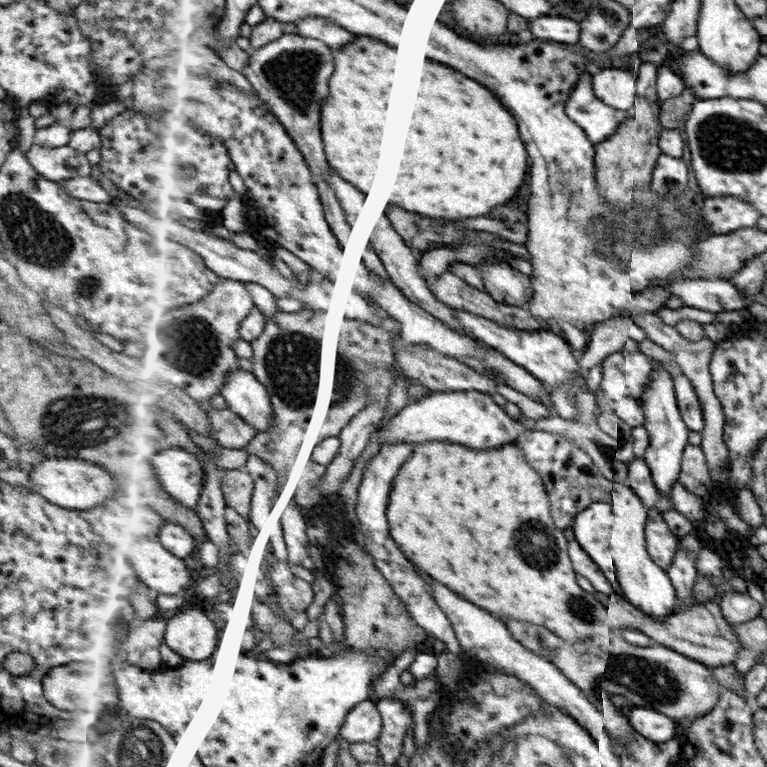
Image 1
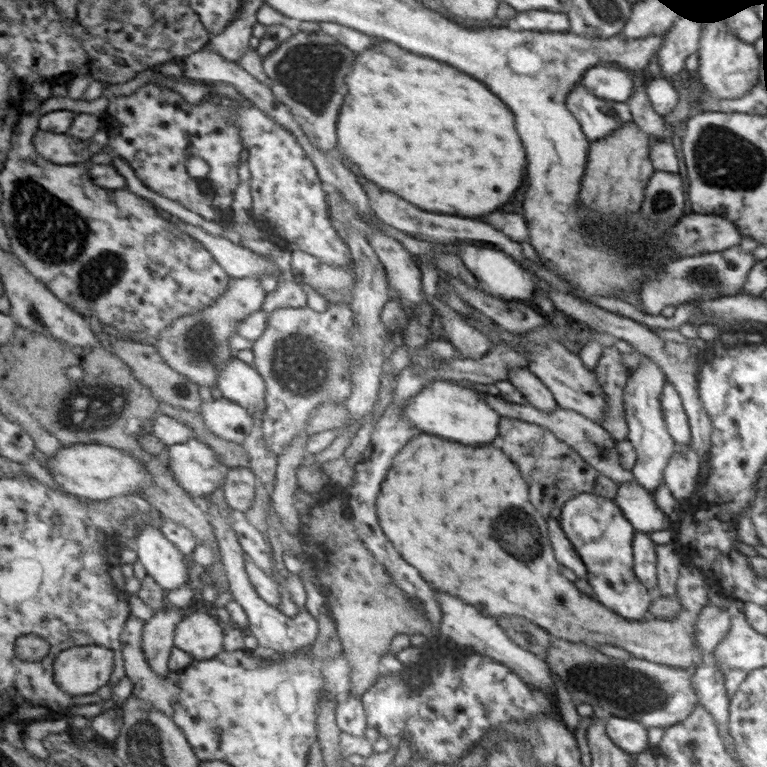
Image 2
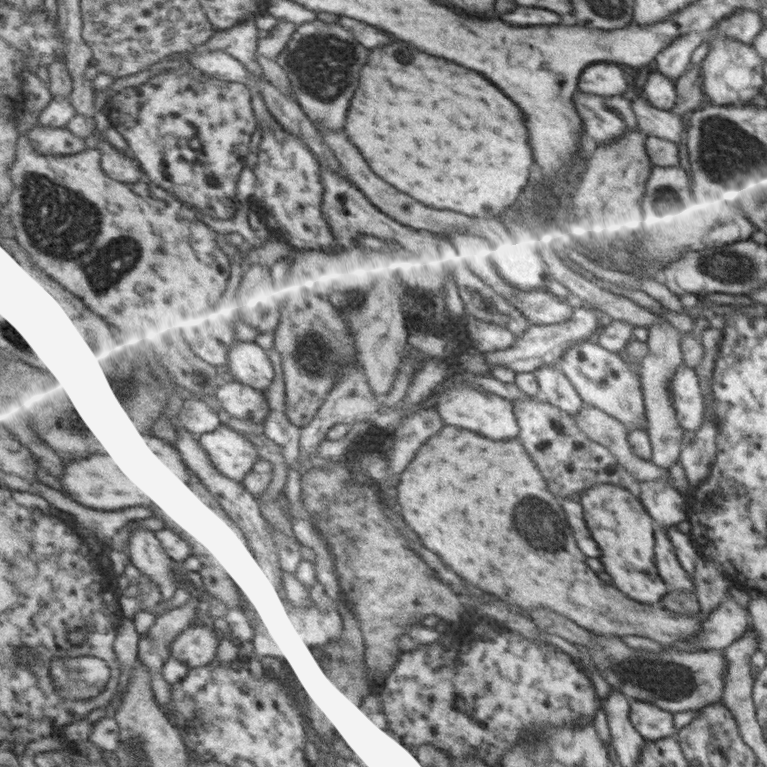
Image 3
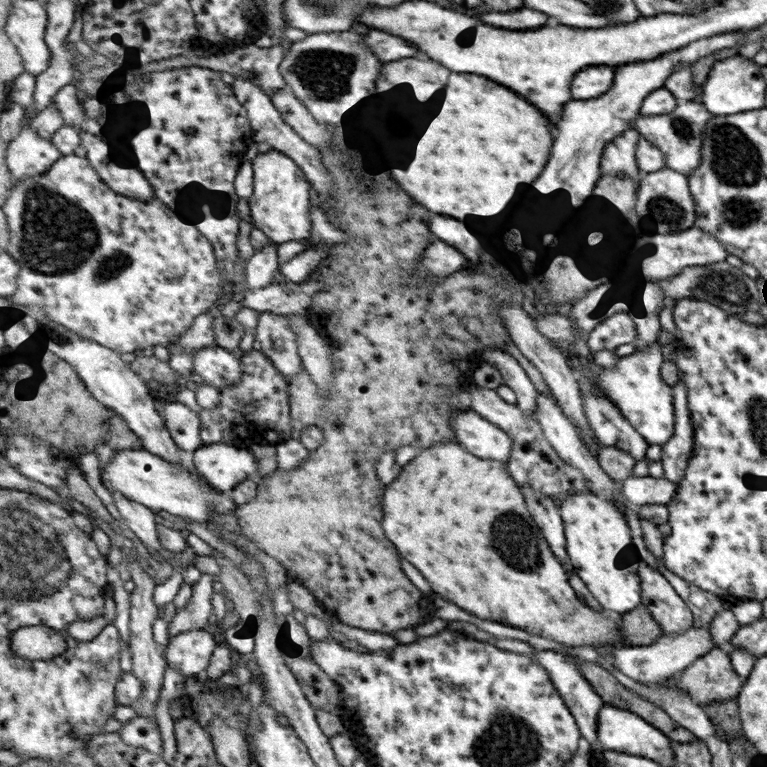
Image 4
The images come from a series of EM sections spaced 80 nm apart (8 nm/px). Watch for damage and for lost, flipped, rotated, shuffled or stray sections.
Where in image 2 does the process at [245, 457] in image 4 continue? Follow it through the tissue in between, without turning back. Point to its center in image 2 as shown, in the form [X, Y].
[194, 464]

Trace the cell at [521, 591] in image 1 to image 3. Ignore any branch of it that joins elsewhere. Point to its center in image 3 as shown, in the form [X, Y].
[481, 505]

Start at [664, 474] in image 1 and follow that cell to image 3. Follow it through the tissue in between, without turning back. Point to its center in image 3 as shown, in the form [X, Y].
[665, 357]

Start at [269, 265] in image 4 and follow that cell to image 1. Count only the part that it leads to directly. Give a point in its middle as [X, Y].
[194, 348]

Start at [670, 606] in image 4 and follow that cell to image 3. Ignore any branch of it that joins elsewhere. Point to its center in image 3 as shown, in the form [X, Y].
[667, 564]

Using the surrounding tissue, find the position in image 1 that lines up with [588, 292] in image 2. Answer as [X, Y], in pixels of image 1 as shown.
[595, 300]

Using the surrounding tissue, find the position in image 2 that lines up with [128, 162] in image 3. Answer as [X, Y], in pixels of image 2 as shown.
[122, 170]

